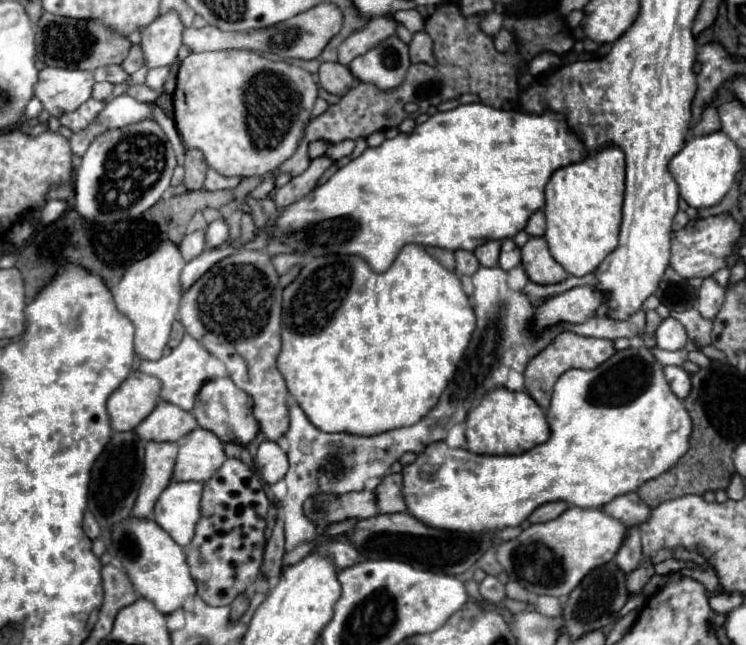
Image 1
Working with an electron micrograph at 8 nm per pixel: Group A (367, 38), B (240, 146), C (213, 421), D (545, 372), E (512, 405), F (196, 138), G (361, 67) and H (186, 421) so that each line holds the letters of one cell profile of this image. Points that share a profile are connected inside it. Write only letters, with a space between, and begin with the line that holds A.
A
B F
C
D
E
G
H

